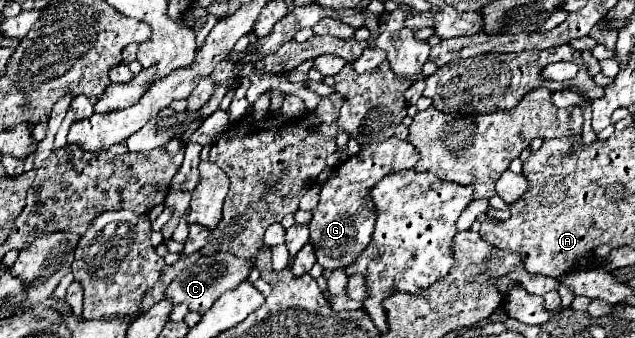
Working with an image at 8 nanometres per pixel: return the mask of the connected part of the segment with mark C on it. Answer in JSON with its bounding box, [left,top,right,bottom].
[166,253,254,321]

